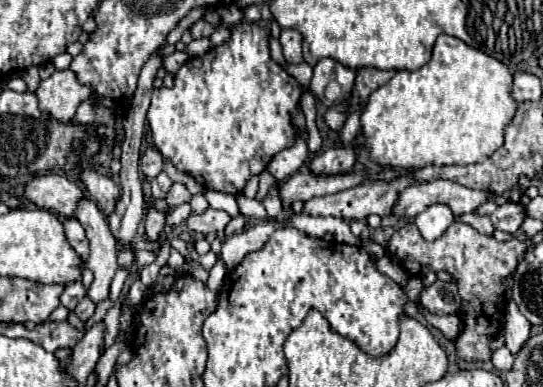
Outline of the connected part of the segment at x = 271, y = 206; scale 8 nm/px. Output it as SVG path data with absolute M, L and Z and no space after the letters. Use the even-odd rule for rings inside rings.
M271 188L267 198L263 200L263 206L267 210L267 216L269 218L275 218L275 220L285 220L285 216L291 216L291 210L285 210L281 200L277 200L277 188Z

